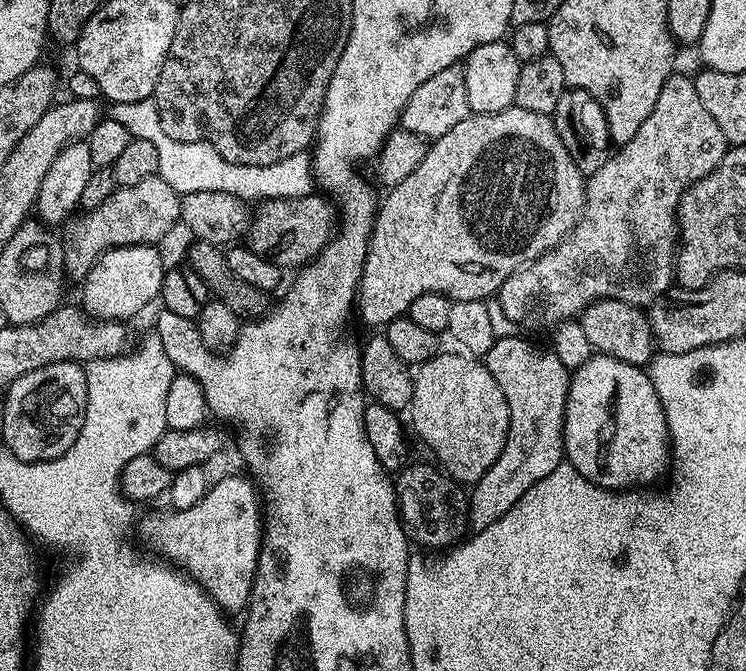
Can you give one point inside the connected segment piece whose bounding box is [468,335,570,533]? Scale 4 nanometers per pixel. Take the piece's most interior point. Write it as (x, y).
(535, 384)

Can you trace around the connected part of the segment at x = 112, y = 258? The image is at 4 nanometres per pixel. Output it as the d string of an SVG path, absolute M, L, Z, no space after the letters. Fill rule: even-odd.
M153 245L116 247L99 257L83 279L81 305L89 316L99 320L130 320L160 295L166 263Z

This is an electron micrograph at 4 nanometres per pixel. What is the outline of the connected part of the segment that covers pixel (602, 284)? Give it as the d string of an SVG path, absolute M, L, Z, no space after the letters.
M673 74L668 76L666 82L662 82L662 90L658 93L658 102L654 102L654 110L650 110L650 118L646 118L646 122L642 122L642 126L638 126L638 134L634 134L634 138L630 138L630 142L619 145L609 155L608 160L602 162L602 166L598 166L598 170L594 170L587 177L584 185L584 209L580 211L580 221L549 252L539 256L531 264L519 268L514 275L506 278L506 282L502 282L498 293L498 301L500 300L500 308L504 311L505 318L510 323L517 324L520 328L548 328L547 330L552 330L555 329L557 324L579 317L580 313L589 308L595 300L621 300L627 304L637 306L648 306L659 301L663 297L660 295L664 291L667 293L674 284L676 249L678 247L676 207L680 204L682 194L690 185L706 178L706 174L710 174L715 170L718 162L722 162L722 158L728 153L729 147L727 138L722 134L722 126L718 126L718 122L714 122L713 116L710 115L710 110L706 110L706 106L702 106L702 98L698 98L695 79L691 75L679 76L679 74Z

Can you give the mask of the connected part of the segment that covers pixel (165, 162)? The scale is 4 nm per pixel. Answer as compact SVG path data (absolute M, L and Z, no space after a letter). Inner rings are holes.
M155 99L112 104L110 110L112 110L111 119L122 122L122 126L130 130L133 138L150 142L158 149L158 175L179 194L218 190L226 194L234 194L245 202L289 200L313 195L312 157L307 151L290 154L290 158L282 158L282 162L270 162L270 166L242 166L234 162L226 162L226 158L222 158L222 154L218 154L218 150L214 150L214 146L210 146L204 140L178 142L166 135L162 130L162 122L158 118Z

